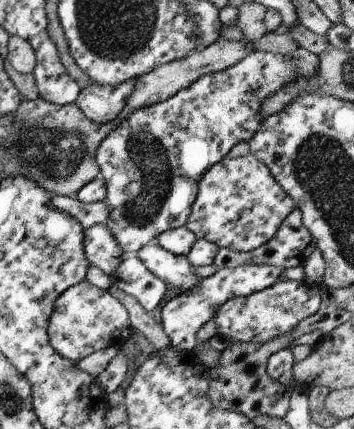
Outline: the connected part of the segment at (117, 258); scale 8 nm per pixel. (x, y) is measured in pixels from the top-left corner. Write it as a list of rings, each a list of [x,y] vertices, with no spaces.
[[[102,224],[85,230],[85,250],[90,264],[101,268],[109,276],[119,270],[125,257],[113,234]]]

